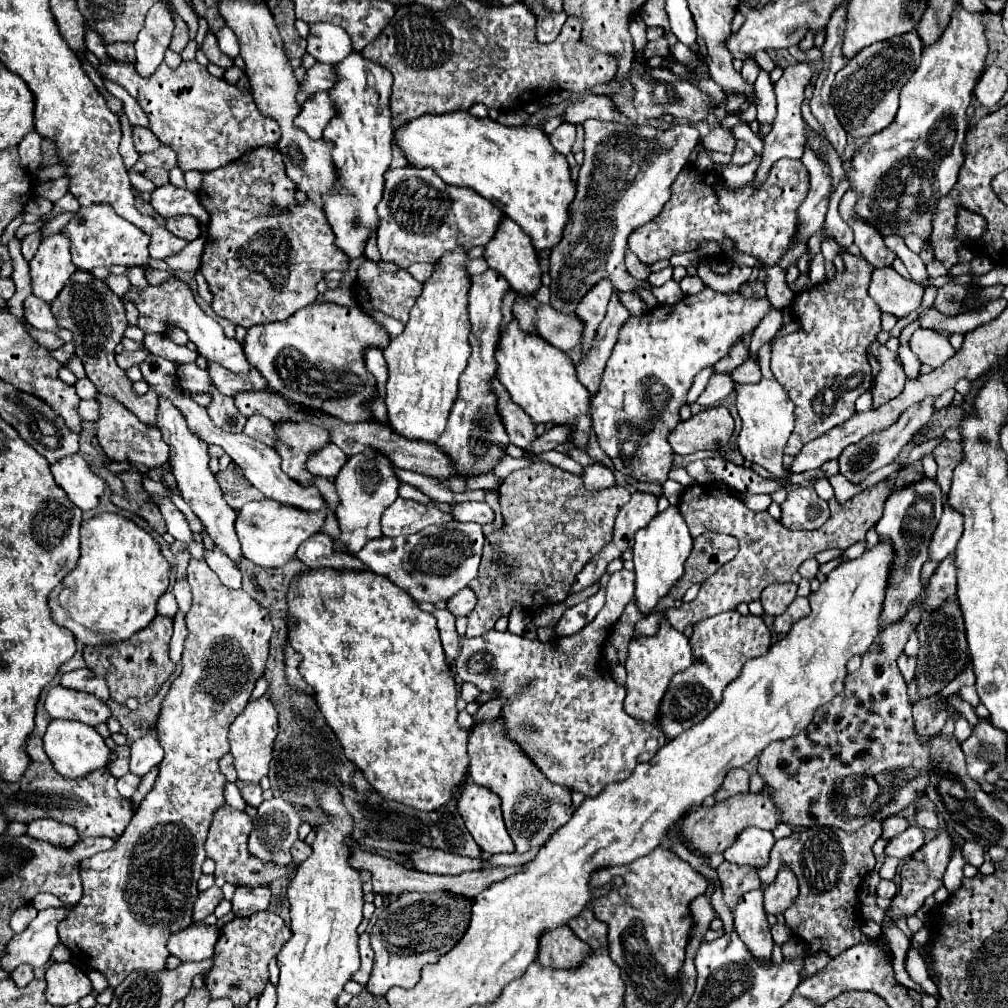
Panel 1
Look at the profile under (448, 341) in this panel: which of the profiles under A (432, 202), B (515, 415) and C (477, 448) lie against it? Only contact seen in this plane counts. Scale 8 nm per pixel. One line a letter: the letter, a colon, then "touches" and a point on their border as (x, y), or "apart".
A: touches (451, 251)
B: apart
C: touches (467, 361)

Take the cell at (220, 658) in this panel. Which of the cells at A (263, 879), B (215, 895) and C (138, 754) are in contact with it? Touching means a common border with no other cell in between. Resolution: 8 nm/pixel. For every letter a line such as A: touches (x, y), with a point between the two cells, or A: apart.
A: touches (209, 827)
B: touches (193, 907)
C: touches (160, 745)

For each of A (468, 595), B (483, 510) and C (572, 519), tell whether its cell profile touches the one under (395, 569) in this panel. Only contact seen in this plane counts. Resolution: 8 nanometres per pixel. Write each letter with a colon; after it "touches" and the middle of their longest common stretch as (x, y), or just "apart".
A: touches (457, 591)
B: touches (466, 521)
C: touches (479, 561)

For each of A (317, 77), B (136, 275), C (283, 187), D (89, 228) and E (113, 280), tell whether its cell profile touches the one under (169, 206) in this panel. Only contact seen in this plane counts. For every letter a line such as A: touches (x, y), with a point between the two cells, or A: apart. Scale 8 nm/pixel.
A: apart
B: apart
C: touches (203, 207)
D: apart
E: apart

